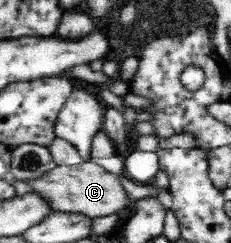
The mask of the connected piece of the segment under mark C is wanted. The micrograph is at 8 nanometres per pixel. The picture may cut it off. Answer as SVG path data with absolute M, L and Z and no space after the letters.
M89 160L76 165L56 166L50 172L35 180L26 181L30 189L42 193L48 202L52 202L54 211L84 214L90 217L104 217L112 213L120 213L126 208L132 208L134 201L126 195L124 187L120 184L116 174Z

